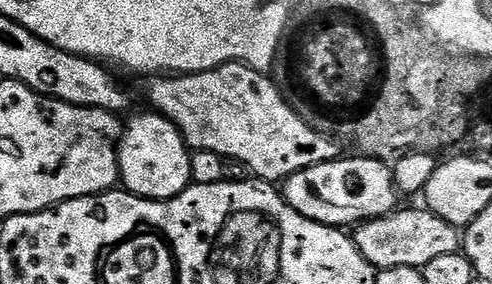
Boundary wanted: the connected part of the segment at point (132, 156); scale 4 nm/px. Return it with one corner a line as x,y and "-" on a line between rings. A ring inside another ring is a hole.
157,111
125,122
118,142
118,171
125,192
150,201
167,201
180,195
191,185
191,150
182,133
167,117

